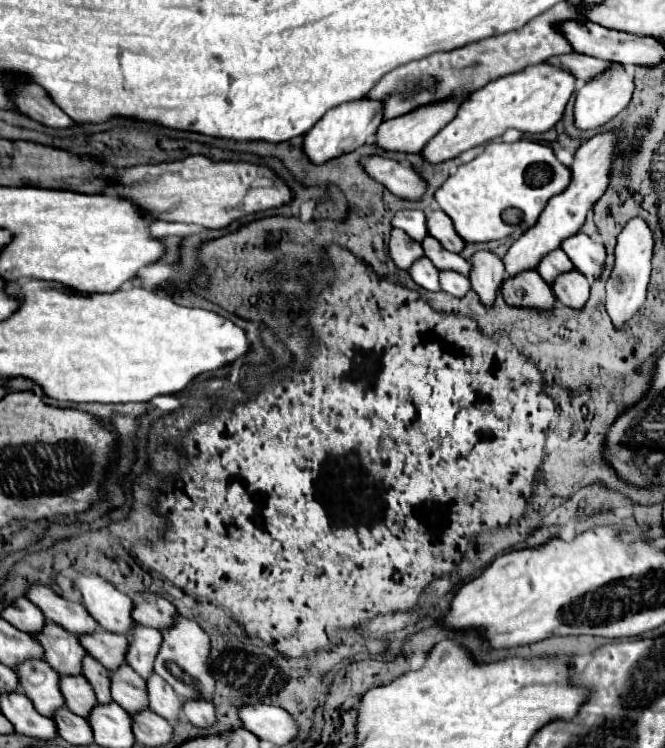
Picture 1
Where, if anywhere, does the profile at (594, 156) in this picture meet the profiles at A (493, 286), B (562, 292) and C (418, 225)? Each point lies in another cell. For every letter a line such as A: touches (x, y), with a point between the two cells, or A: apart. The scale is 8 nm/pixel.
A: touches (504, 266)
B: apart
C: apart

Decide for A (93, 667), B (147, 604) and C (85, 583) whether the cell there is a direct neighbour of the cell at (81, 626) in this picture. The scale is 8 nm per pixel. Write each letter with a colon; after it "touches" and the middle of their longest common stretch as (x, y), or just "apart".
A: apart
B: apart
C: touches (90, 615)

